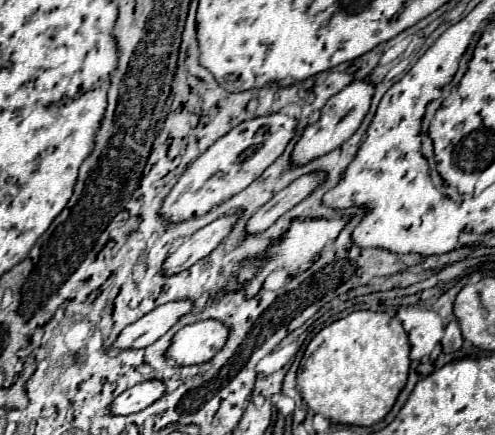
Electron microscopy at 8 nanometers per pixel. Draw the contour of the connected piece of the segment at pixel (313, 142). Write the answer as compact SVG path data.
M361 79L361 81L353 81L349 83L349 87L341 89L337 95L333 95L325 107L321 109L321 117L317 123L309 125L303 133L303 137L299 139L299 143L295 145L293 149L293 161L297 163L307 163L315 157L321 157L333 149L337 149L343 141L347 141L355 131L357 127L361 125L361 121L365 119L367 111L369 111L369 105L371 105L371 97L375 93L375 85L367 79Z

